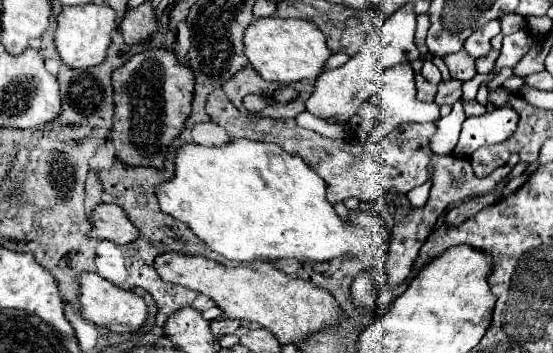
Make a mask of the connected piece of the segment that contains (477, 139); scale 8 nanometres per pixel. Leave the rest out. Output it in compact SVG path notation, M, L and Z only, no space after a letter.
M507 105L499 109L491 109L481 117L467 117L463 123L459 143L453 149L453 155L469 157L479 147L505 141L509 135L513 135L517 127L517 119L519 115Z

